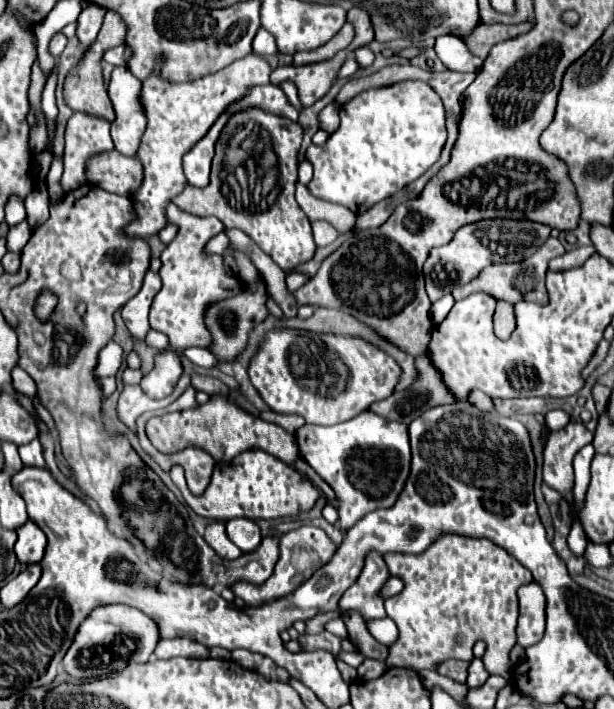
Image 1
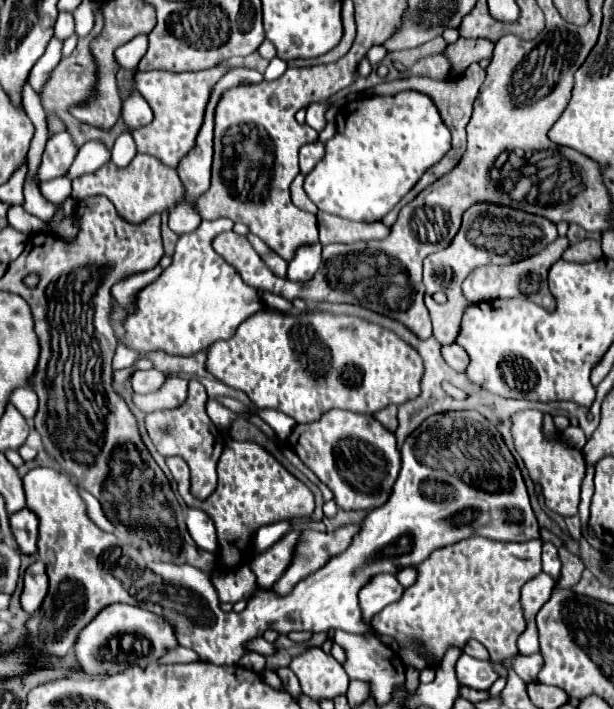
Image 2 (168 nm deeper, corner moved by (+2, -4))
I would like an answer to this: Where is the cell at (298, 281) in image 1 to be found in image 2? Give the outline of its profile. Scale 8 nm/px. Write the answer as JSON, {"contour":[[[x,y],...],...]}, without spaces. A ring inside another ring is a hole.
{"contour":[[[320,244],[300,248],[300,252],[294,254],[294,262],[288,264],[288,278],[292,282],[306,282],[312,278],[320,266],[320,250]]]}

